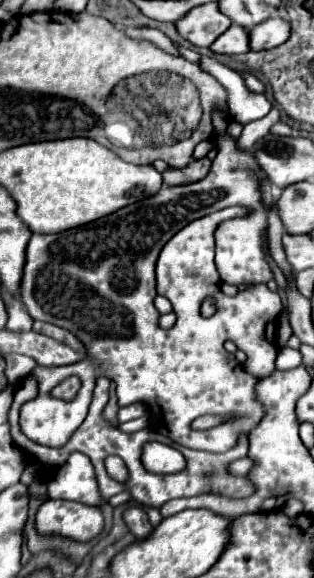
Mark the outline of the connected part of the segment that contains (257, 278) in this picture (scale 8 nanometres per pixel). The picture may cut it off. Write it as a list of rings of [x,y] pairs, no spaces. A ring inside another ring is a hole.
[[[220,135],[218,139],[216,139],[216,149],[218,149],[218,155],[216,155],[216,159],[212,161],[212,169],[210,169],[210,173],[208,173],[208,177],[206,179],[202,179],[202,181],[198,181],[198,183],[192,183],[192,185],[184,185],[184,187],[164,187],[162,189],[162,193],[158,193],[158,197],[150,197],[150,199],[144,199],[144,201],[138,201],[138,203],[134,203],[134,205],[128,205],[128,207],[124,207],[124,209],[120,209],[118,213],[112,213],[112,215],[108,215],[108,217],[102,217],[102,219],[98,219],[98,221],[94,221],[94,223],[88,223],[88,225],[82,225],[82,227],[74,227],[74,229],[68,229],[68,231],[62,231],[62,233],[52,233],[52,235],[40,235],[40,233],[34,233],[32,235],[32,239],[30,239],[30,243],[28,243],[28,249],[26,249],[26,267],[24,267],[24,277],[22,277],[22,289],[20,289],[20,295],[22,295],[22,303],[26,305],[26,309],[28,309],[28,313],[30,313],[30,317],[32,319],[36,319],[36,321],[46,321],[46,323],[54,323],[54,325],[58,325],[58,327],[64,327],[64,329],[68,329],[68,331],[72,331],[78,339],[82,339],[84,341],[84,345],[88,347],[88,359],[86,361],[82,361],[82,365],[68,365],[68,367],[58,367],[58,369],[46,369],[46,367],[36,367],[32,373],[34,373],[34,377],[38,377],[38,383],[40,383],[40,389],[38,389],[38,395],[32,399],[32,401],[26,401],[22,407],[20,407],[20,429],[22,429],[22,433],[30,439],[30,441],[34,441],[34,443],[38,443],[38,445],[46,445],[46,447],[62,447],[62,445],[66,445],[66,441],[72,437],[72,433],[80,427],[80,423],[84,421],[84,417],[86,417],[86,413],[88,413],[88,405],[90,405],[90,397],[92,397],[92,389],[94,389],[94,381],[96,381],[96,377],[100,377],[100,375],[106,375],[108,379],[112,379],[112,381],[116,381],[116,393],[118,393],[118,405],[120,407],[124,407],[124,405],[132,405],[132,403],[146,403],[148,405],[148,409],[154,413],[154,429],[158,431],[158,433],[162,433],[162,435],[168,435],[174,443],[178,443],[178,445],[184,445],[184,447],[192,447],[192,449],[204,449],[204,451],[214,451],[214,453],[222,453],[222,451],[228,451],[228,449],[232,449],[236,443],[238,443],[238,437],[240,437],[240,433],[246,433],[246,435],[250,435],[250,431],[254,429],[254,425],[258,425],[260,421],[262,421],[262,417],[264,417],[264,407],[262,407],[262,403],[256,399],[256,385],[258,385],[258,377],[268,377],[270,373],[274,373],[276,371],[276,365],[274,365],[274,361],[276,361],[276,355],[278,355],[278,346],[276,344],[276,329],[278,323],[278,315],[282,313],[282,309],[284,309],[284,305],[282,305],[282,299],[280,299],[280,295],[276,293],[276,291],[271,291],[266,284],[256,284],[251,288],[246,289],[246,291],[238,291],[238,295],[236,297],[226,297],[224,293],[222,293],[222,289],[220,289],[220,277],[222,277],[222,281],[224,283],[230,283],[230,285],[244,285],[244,283],[268,283],[270,279],[274,279],[274,273],[272,273],[272,269],[270,269],[270,265],[268,265],[268,261],[266,261],[266,255],[271,255],[268,243],[268,211],[270,211],[270,207],[266,207],[264,205],[264,201],[262,201],[262,177],[264,177],[264,173],[262,173],[262,169],[258,167],[258,163],[256,163],[256,157],[254,157],[254,153],[252,151],[246,151],[246,149],[240,149],[238,147],[238,139],[234,139],[234,137],[230,137],[230,135]],[[202,215],[208,215],[208,217],[204,217],[204,223],[200,223],[200,221],[196,221],[196,219],[200,219]],[[220,225],[220,229],[218,229],[218,233],[216,233],[216,265],[218,265],[218,269],[216,269],[216,265],[214,265],[214,231],[216,231],[216,227]],[[156,289],[157,294],[164,295],[164,297],[168,297],[170,299],[170,303],[172,303],[172,299],[176,297],[176,307],[173,307],[173,311],[177,315],[177,320],[172,329],[162,329],[160,325],[158,325],[158,319],[160,319],[160,313],[158,313],[158,309],[154,307],[154,297],[156,297]],[[206,297],[213,297],[216,299],[216,313],[212,315],[212,317],[202,317],[200,315],[200,307],[198,305],[202,305],[202,302]],[[226,341],[234,341],[236,343],[237,348],[244,351],[246,355],[248,355],[248,359],[246,359],[246,363],[244,363],[244,367],[236,361],[236,357],[234,355],[230,355],[226,349],[224,349],[224,343]],[[70,375],[76,375],[76,377],[80,377],[80,381],[82,381],[82,387],[80,387],[80,391],[78,391],[78,395],[76,395],[76,399],[74,401],[62,401],[62,399],[56,399],[56,397],[52,397],[50,395],[50,391],[60,383],[60,381],[64,381],[66,377],[70,377]],[[230,411],[236,411],[240,417],[236,419],[236,421],[230,421],[230,423],[224,423],[224,425],[220,425],[220,427],[214,427],[214,429],[210,429],[210,431],[192,431],[192,427],[190,427],[190,423],[196,419],[196,417],[200,417],[200,415],[206,415],[206,413],[230,413]]]

